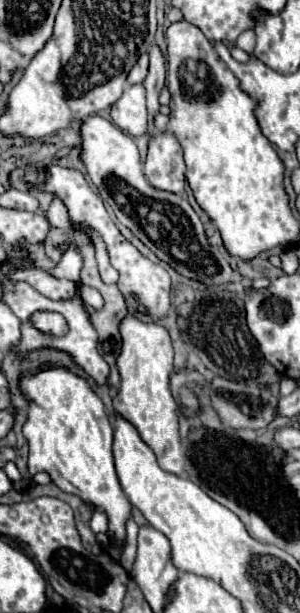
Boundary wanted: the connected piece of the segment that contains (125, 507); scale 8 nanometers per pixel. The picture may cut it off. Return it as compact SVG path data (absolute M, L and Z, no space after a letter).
M45 363L39 367L37 375L19 379L19 391L29 403L27 421L23 425L23 435L29 443L29 473L47 471L59 489L105 511L109 517L107 535L125 543L125 521L131 515L131 503L119 485L113 467L113 427L109 415L89 381L63 365Z

